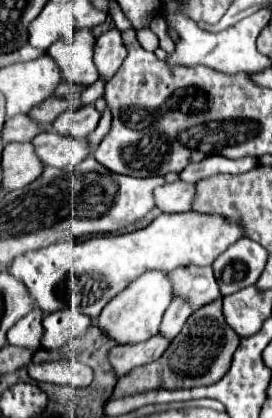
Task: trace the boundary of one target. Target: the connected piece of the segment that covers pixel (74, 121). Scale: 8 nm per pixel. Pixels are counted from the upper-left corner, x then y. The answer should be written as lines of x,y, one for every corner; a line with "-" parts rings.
85,105
81,109
69,109
61,113
53,121
53,129
59,131
61,135
85,139
97,127
99,119
101,119
101,113
95,109
95,105

